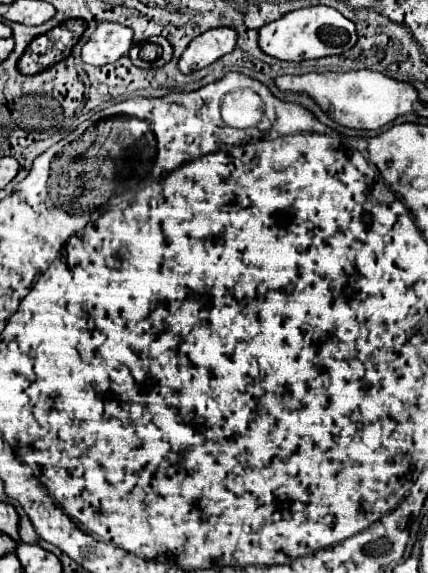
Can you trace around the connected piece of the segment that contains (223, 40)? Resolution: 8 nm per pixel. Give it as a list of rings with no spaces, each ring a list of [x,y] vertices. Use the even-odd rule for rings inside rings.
[[[213,28],[207,30],[203,36],[197,36],[187,50],[179,58],[179,70],[183,74],[191,74],[195,70],[201,70],[221,56],[235,50],[237,44],[237,32],[233,28]]]

